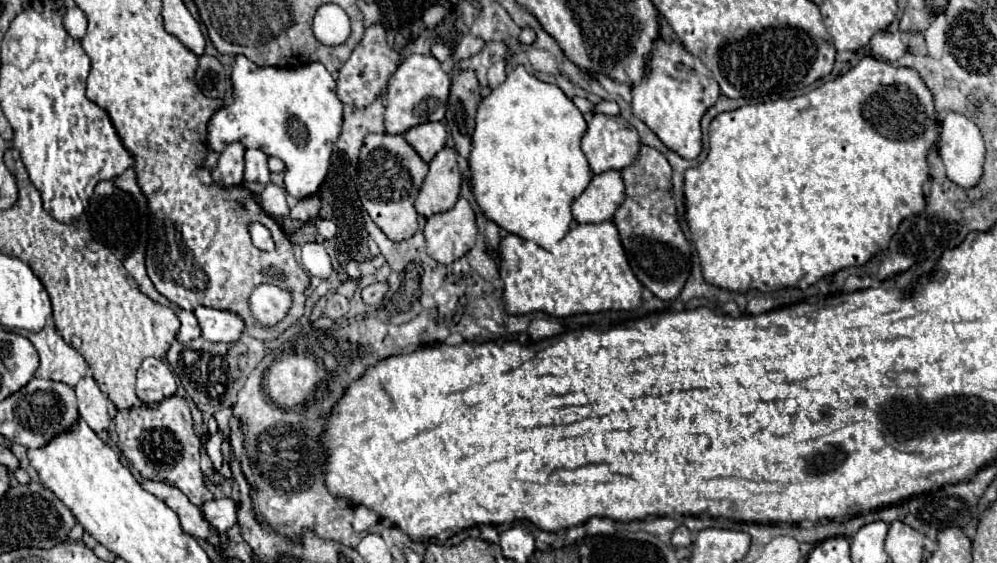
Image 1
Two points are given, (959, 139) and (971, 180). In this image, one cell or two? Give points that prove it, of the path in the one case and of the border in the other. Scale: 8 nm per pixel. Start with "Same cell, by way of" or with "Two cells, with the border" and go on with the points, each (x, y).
Same cell, by way of (968, 160)

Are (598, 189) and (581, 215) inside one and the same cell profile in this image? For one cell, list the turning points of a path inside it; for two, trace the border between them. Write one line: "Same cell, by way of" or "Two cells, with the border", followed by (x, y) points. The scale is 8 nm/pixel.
Same cell, by way of (590, 202)

